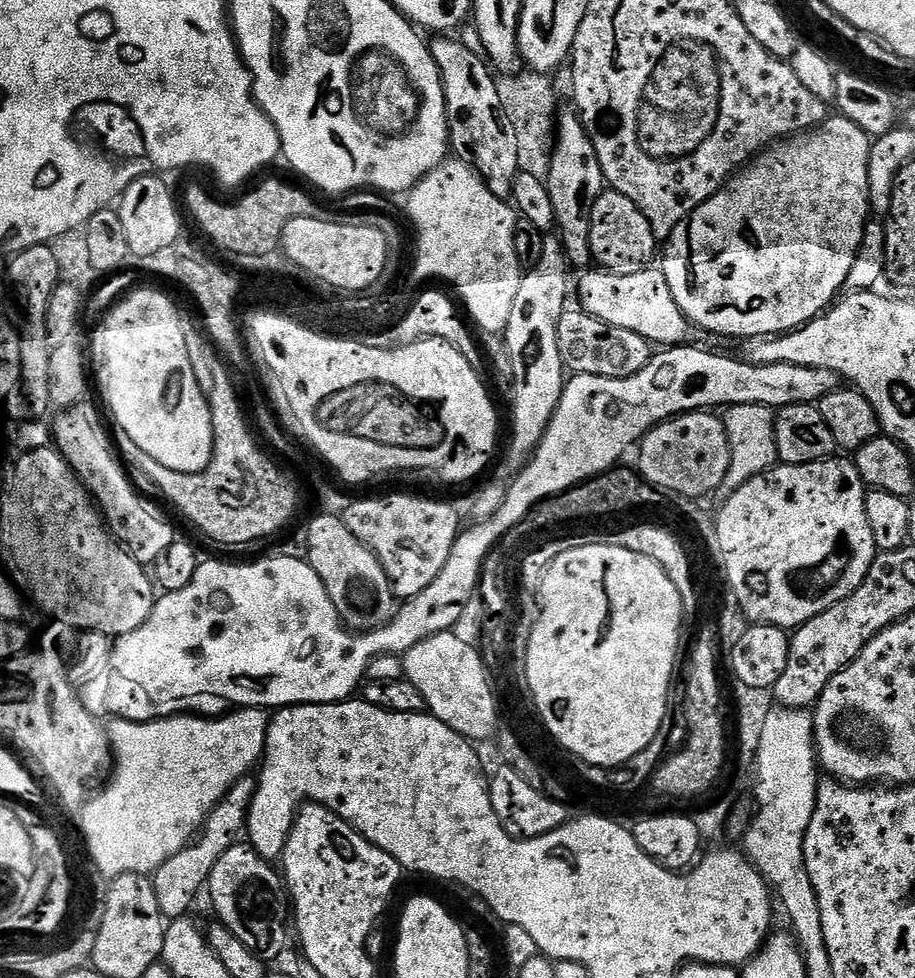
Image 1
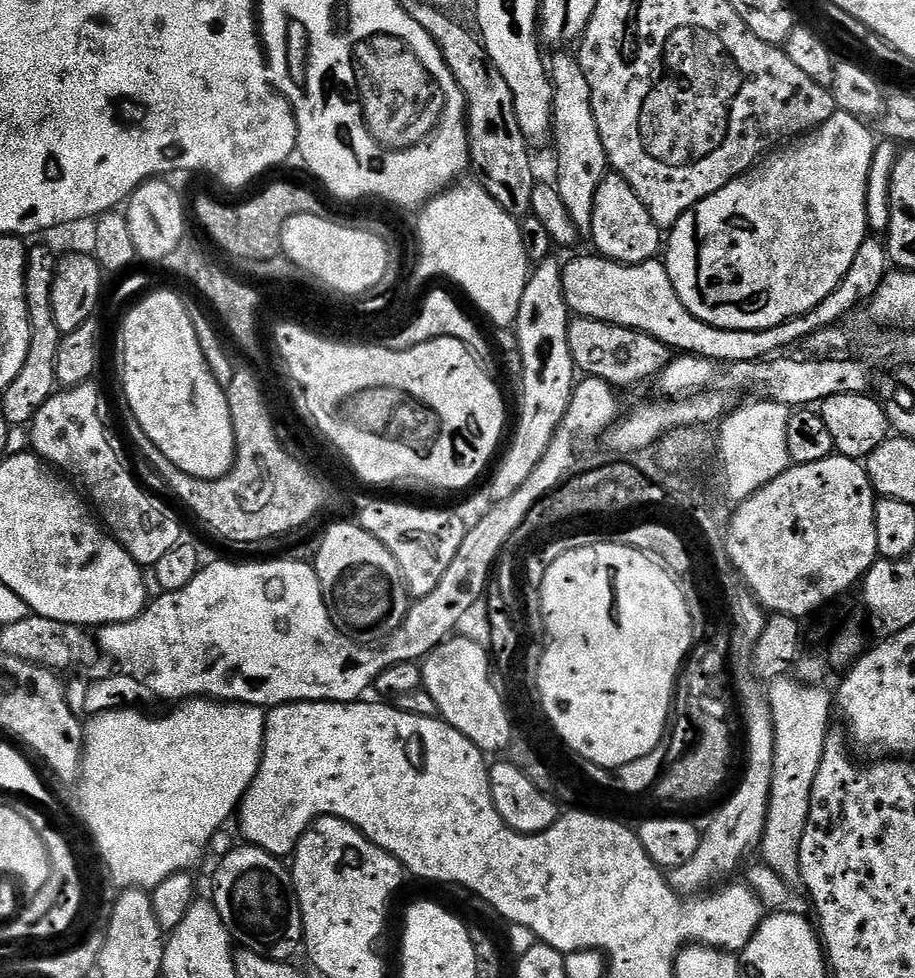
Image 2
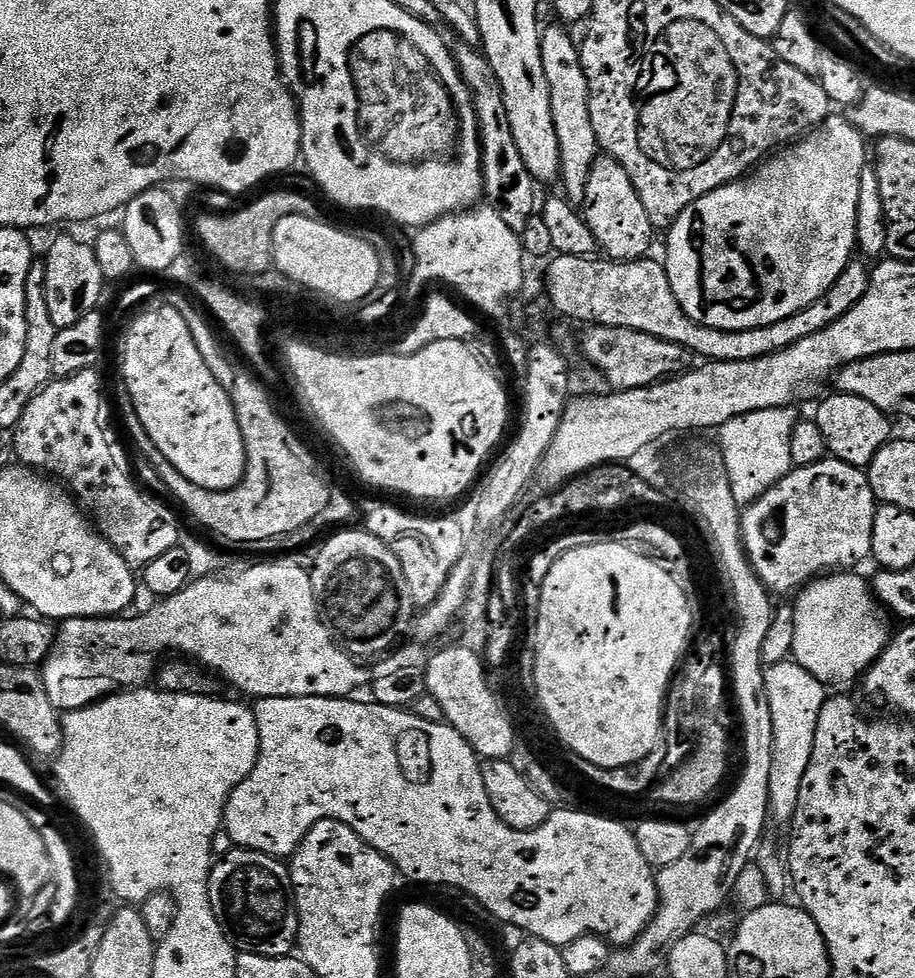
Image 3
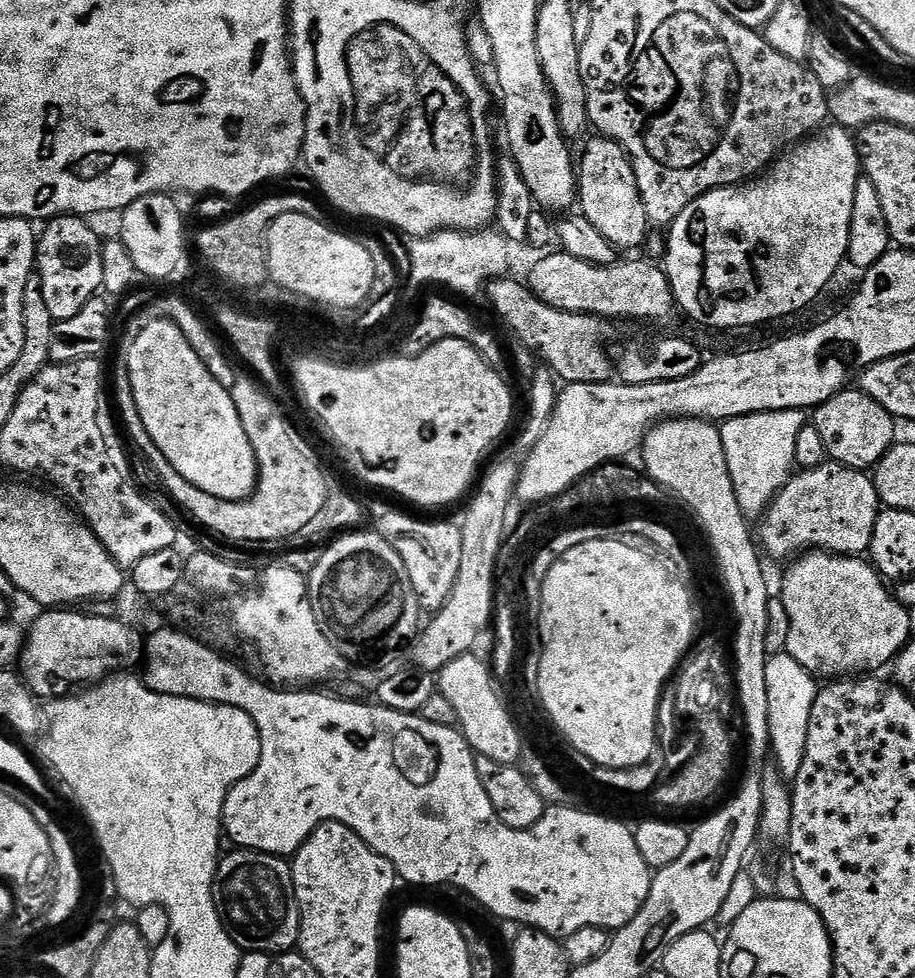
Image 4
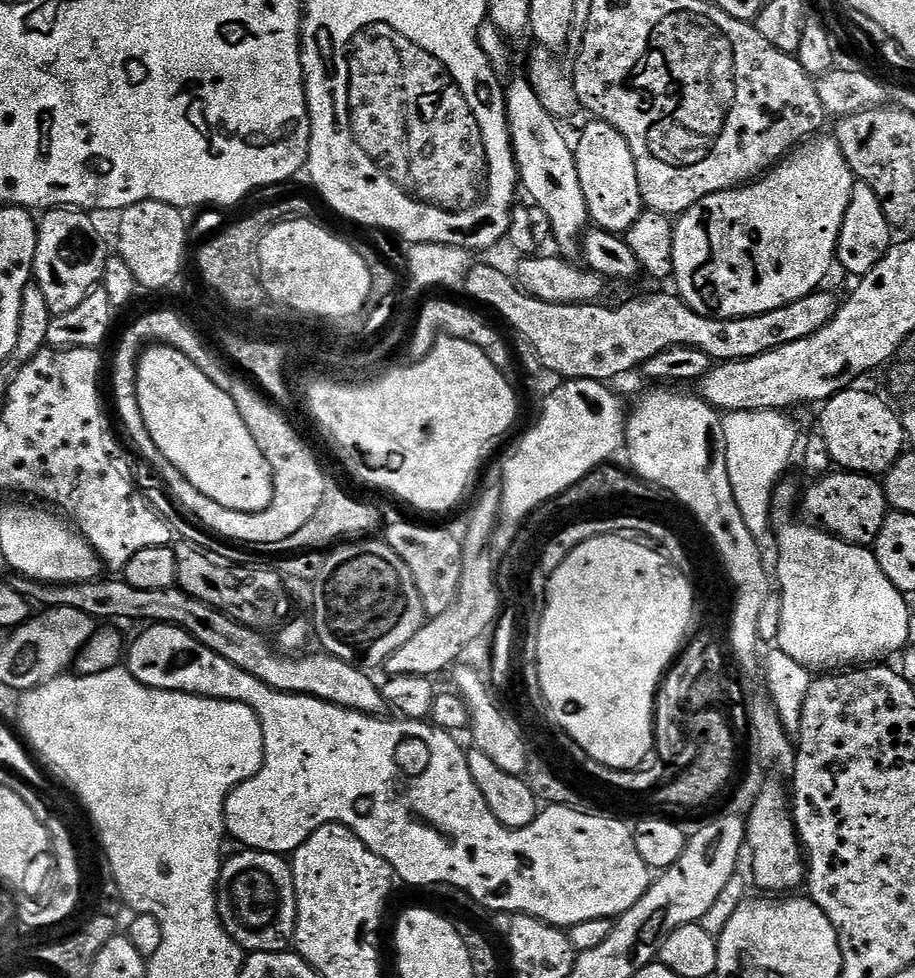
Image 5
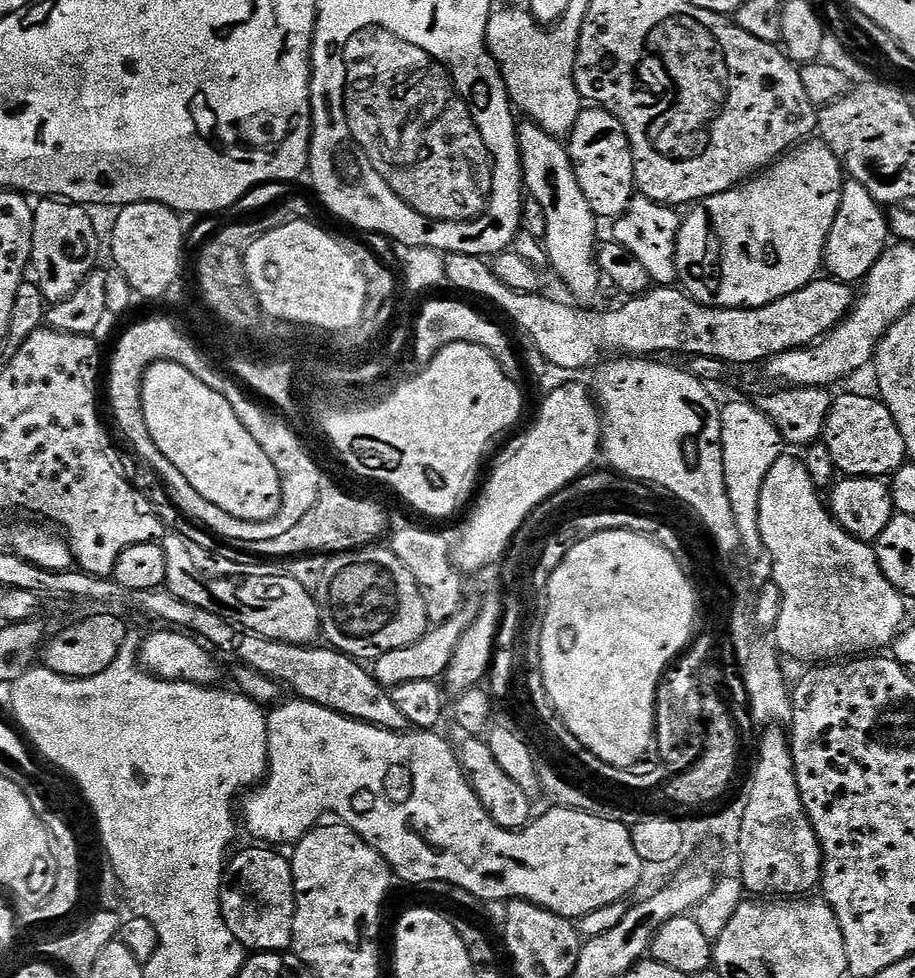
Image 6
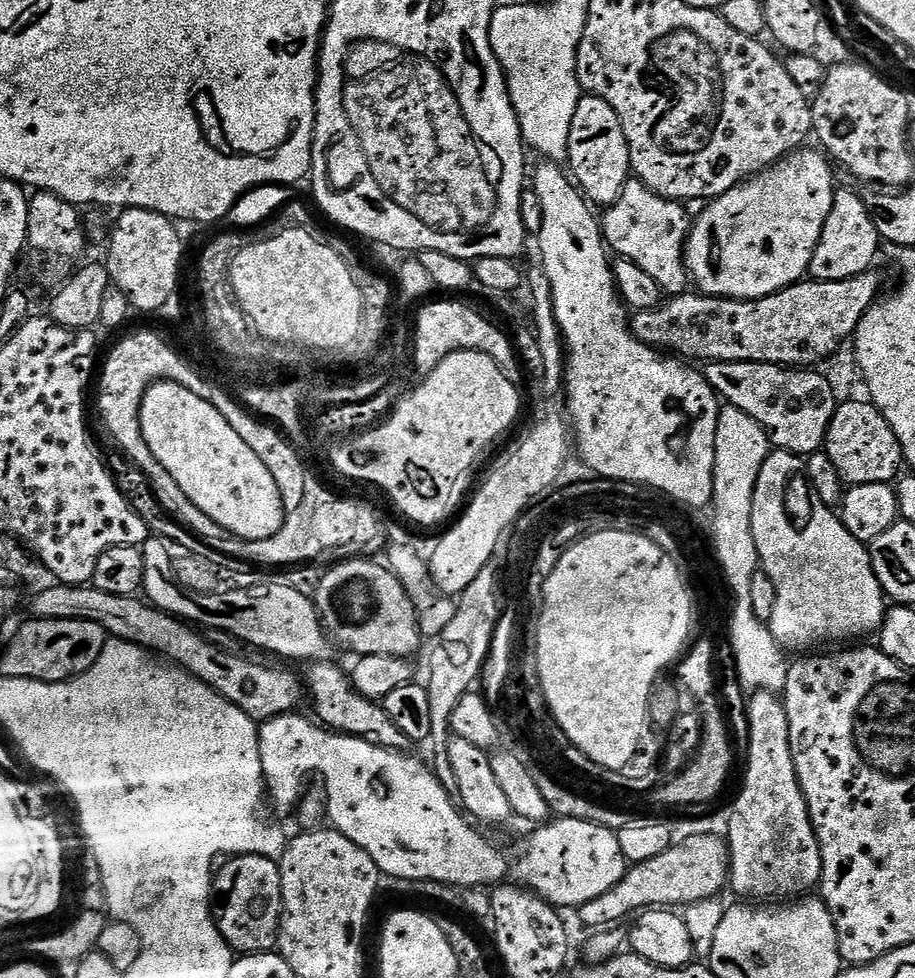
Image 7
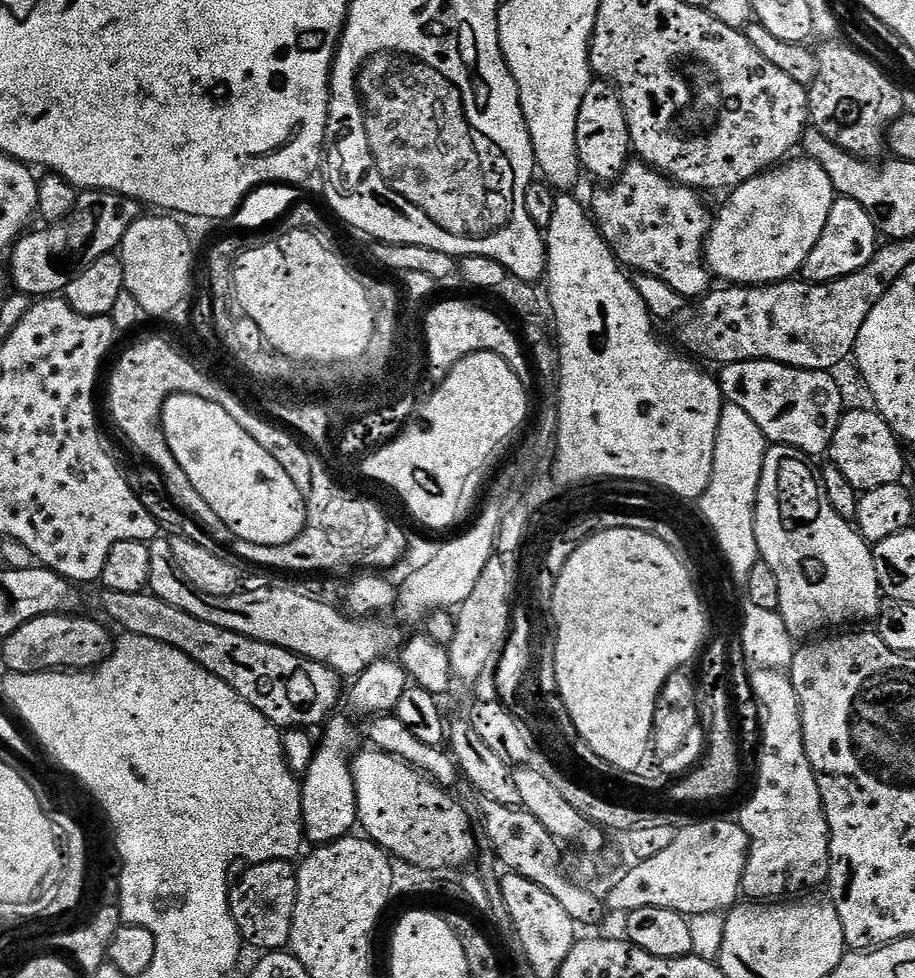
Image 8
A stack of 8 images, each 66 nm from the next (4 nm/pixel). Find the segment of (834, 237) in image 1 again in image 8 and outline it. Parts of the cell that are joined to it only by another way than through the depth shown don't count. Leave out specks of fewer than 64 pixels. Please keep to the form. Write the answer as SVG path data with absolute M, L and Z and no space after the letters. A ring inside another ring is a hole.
M801 158L801 160L789 159L787 162L781 163L779 166L773 167L767 172L761 172L760 175L750 178L744 184L737 184L731 189L728 201L724 204L724 209L719 213L715 213L712 221L712 230L708 234L708 243L706 245L706 263L713 277L721 276L722 279L728 280L729 285L743 286L759 286L761 284L775 284L781 280L787 280L795 277L797 273L803 269L806 258L810 254L810 250L814 250L814 246L818 242L818 238L822 238L822 230L826 230L826 222L830 218L830 210L836 203L838 197L832 188L830 178L826 174L826 170L822 170L822 166L816 160Z

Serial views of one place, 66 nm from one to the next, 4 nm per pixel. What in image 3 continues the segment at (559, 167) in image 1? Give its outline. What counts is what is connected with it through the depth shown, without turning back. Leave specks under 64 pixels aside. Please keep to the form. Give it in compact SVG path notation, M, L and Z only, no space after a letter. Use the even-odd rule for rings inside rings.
M559 23L552 24L543 29L540 34L540 49L542 50L542 70L546 70L546 82L550 82L550 114L554 114L554 134L558 134L558 146L560 147L560 174L558 177L559 183L564 183L562 189L563 195L567 197L573 205L580 206L584 203L584 195L586 194L586 182L590 178L590 170L594 166L598 155L598 145L596 143L596 135L594 134L594 122L590 122L590 86L586 78L586 70L582 70L582 58L580 57L580 49L577 41L572 41L572 36Z

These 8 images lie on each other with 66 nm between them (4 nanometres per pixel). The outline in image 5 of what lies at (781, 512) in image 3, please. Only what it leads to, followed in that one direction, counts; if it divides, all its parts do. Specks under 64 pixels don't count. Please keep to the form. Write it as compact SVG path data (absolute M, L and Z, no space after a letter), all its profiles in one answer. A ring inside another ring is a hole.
M833 470L826 476L819 477L808 488L808 493L803 493L802 508L809 512L811 519L825 532L831 532L832 535L840 540L845 540L851 544L861 546L875 545L878 534L884 525L884 519L888 517L889 507L888 499L884 496L884 486L879 479L871 476L864 476L860 472L845 472L843 470Z

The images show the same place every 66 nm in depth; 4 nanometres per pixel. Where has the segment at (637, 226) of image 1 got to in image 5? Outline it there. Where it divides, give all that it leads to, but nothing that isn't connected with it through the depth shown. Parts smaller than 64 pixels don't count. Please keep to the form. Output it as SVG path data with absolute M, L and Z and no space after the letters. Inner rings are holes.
M592 118L589 121L580 132L580 141L574 144L578 182L582 186L582 194L586 194L589 221L607 232L627 234L630 226L634 226L641 212L645 211L644 199L638 190L634 154L630 154L626 138L622 138L614 126L605 120Z

